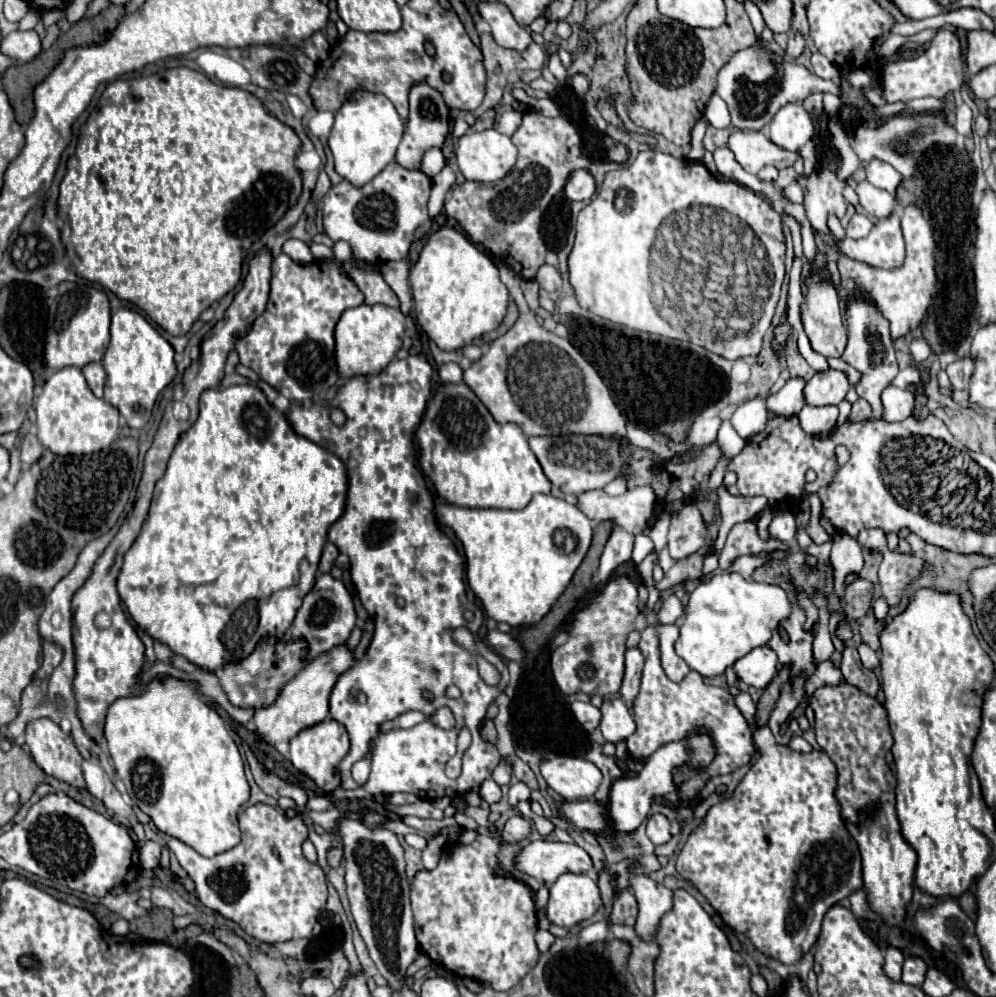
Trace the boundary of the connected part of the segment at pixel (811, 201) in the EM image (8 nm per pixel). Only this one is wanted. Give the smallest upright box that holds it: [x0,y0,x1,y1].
[800,169,846,233]

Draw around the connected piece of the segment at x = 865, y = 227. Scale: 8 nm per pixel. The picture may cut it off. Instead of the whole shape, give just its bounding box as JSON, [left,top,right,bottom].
[846,213,872,239]

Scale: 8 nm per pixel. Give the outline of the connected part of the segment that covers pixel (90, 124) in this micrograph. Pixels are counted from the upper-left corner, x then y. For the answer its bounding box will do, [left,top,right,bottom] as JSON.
[58,67,302,335]

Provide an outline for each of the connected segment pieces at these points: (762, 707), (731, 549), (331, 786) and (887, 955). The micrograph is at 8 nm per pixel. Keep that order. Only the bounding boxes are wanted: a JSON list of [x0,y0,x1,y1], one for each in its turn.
[[756,683,780,725],[720,521,788,569],[290,719,350,793],[884,945,904,981]]

